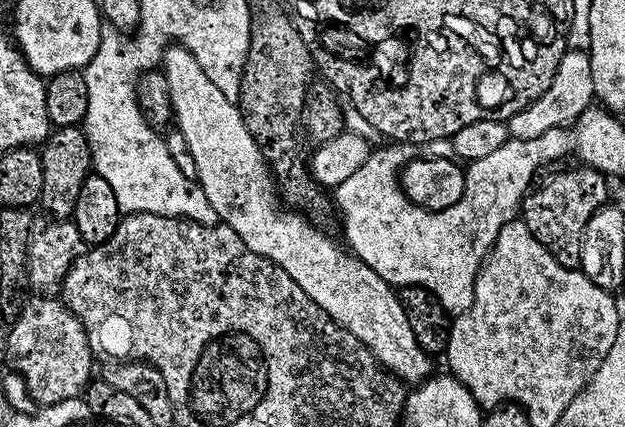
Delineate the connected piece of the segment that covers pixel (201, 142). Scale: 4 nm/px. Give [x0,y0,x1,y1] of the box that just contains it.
[163,44,434,383]

